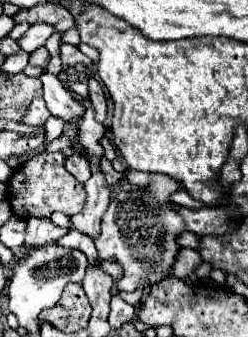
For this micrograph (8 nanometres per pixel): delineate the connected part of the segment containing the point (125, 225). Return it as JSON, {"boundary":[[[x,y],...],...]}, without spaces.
{"boundary":[[[151,173],[149,185],[137,191],[117,193],[111,199],[107,213],[101,219],[101,233],[95,239],[95,247],[103,261],[115,261],[123,269],[123,277],[115,283],[117,291],[133,293],[139,287],[153,287],[171,277],[173,265],[181,245],[177,237],[185,231],[179,205],[171,201],[171,193],[181,189],[181,183],[163,175]]]}

